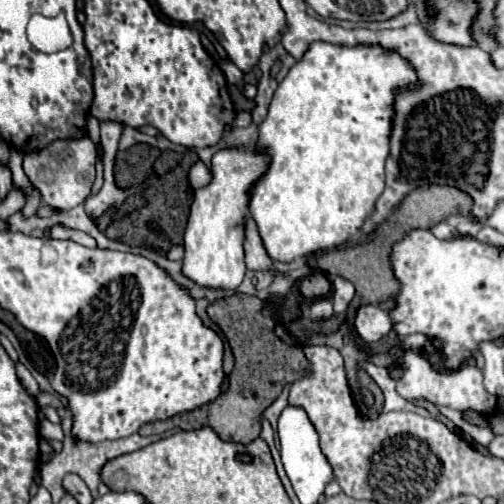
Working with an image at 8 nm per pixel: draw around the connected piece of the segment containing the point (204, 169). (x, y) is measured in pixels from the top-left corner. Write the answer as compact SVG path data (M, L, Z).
M193 163L191 171L189 171L189 183L193 189L199 189L199 187L205 187L211 179L211 173L209 173L209 167L205 163Z

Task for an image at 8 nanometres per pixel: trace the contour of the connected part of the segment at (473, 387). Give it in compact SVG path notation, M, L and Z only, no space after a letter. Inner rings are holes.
M407 351L401 365L403 365L403 375L401 379L397 379L397 393L407 401L427 399L435 405L447 405L459 411L465 411L465 409L485 411L485 407L495 407L495 397L485 391L481 371L475 365L463 365L459 371L445 373L445 371L433 369L431 363L417 351Z

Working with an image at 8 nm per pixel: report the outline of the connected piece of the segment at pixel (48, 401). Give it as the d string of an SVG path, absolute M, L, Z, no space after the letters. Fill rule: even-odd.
M40 391L39 395L36 397L36 401L40 408L52 406L55 409L60 409L64 407L62 402L55 395L44 391Z

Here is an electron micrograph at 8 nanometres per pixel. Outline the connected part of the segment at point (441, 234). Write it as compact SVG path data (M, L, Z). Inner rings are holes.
M439 223L439 225L431 227L431 233L433 233L435 237L439 237L439 239L453 239L453 237L459 235L457 229L455 229L453 225L449 225L449 223Z

